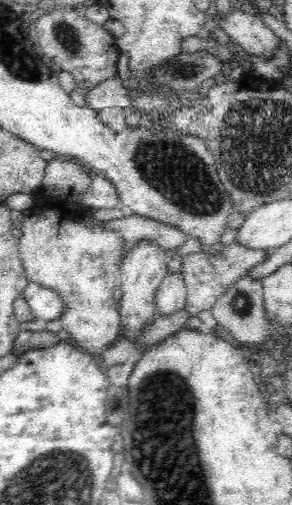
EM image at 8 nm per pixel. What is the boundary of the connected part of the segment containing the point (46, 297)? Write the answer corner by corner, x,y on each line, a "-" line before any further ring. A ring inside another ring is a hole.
28,281
23,290
23,298
36,319
49,322
60,319
63,315
64,302
62,302
61,295
39,283

